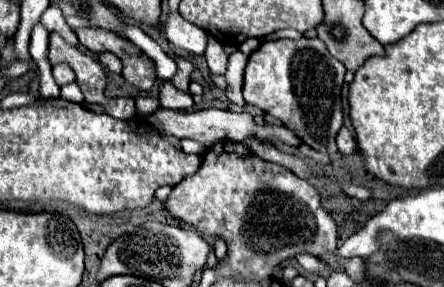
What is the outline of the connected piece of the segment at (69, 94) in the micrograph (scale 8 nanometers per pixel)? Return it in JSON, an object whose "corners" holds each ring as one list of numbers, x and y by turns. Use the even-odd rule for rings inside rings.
{"corners":[[69,83,67,87,63,87,61,97,67,99,67,101,73,101,73,103,83,103,83,93,81,93,77,83]]}

